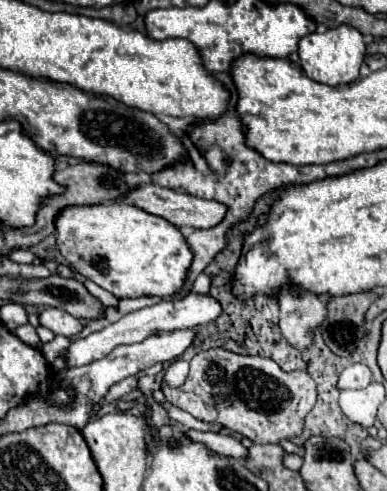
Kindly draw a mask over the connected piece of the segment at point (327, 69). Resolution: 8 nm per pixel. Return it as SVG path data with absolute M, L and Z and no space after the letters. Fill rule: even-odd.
M346 24L338 28L330 28L324 34L308 34L300 40L298 44L298 56L300 56L300 66L304 68L306 76L312 80L318 80L322 84L338 86L338 84L348 84L358 78L360 64L364 60L366 46L362 40L362 34L356 28L350 28Z

